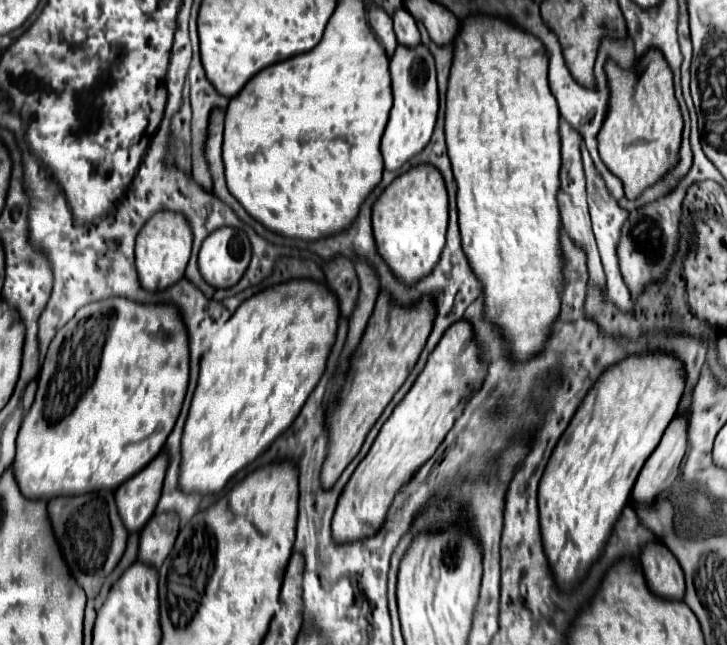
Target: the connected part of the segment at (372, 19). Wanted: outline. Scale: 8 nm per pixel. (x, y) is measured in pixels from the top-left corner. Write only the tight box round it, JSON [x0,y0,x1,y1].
[367,4,397,56]

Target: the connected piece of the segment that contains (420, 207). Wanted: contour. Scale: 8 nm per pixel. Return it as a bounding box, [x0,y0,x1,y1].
[373,164,449,284]

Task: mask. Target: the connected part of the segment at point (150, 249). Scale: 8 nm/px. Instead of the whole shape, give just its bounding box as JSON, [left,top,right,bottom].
[135,210,193,290]

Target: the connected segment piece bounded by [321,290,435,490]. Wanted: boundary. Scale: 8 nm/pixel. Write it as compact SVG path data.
M387 290L379 292L375 312L365 328L363 340L351 358L351 368L345 380L345 386L339 394L335 414L327 418L329 430L329 446L327 458L321 470L321 486L329 490L347 464L357 456L367 438L369 430L383 414L385 406L391 402L395 392L403 386L411 366L415 366L427 338L431 332L431 324L435 320L435 300L433 296L421 296L413 306L399 306L393 302Z

